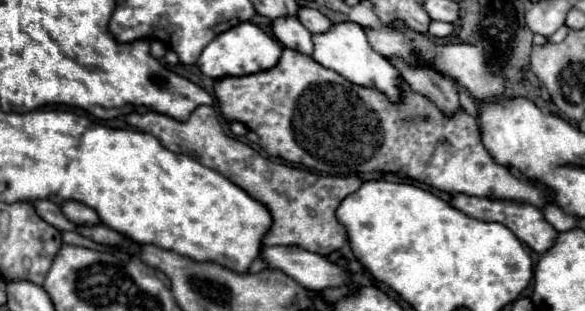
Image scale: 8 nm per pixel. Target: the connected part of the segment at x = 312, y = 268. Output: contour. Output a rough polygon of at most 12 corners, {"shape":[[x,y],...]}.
{"shape":[[265,247],[267,269],[311,291],[349,283],[341,267],[299,247]]}

